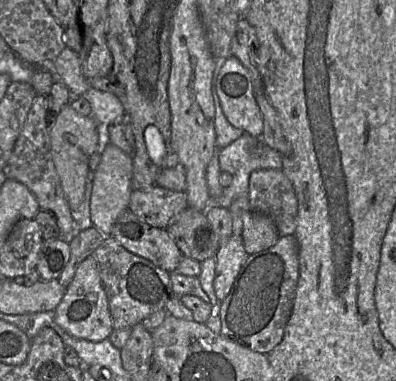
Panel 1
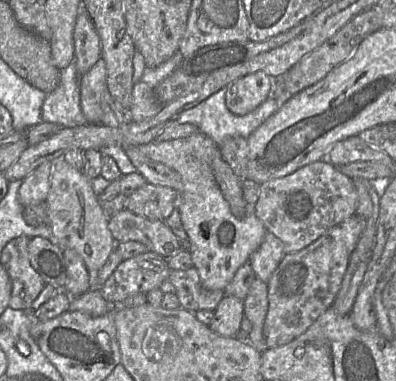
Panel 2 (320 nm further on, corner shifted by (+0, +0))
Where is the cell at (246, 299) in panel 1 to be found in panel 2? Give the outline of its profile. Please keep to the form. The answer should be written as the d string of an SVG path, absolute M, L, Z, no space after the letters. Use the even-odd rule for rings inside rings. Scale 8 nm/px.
M354 215L330 228L313 243L294 253L286 253L267 282L268 311L263 335L268 348L276 348L291 342L304 333L315 320L330 308L340 290L350 255L364 229L364 221Z

